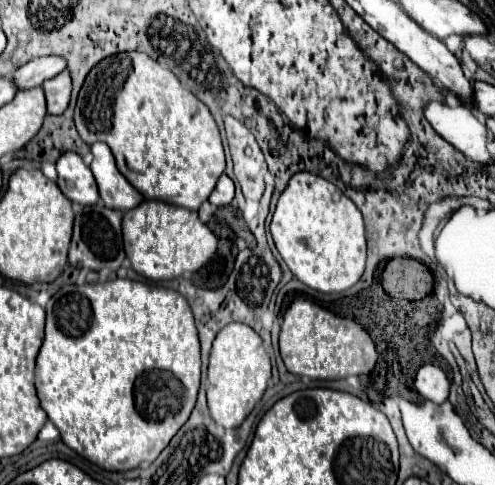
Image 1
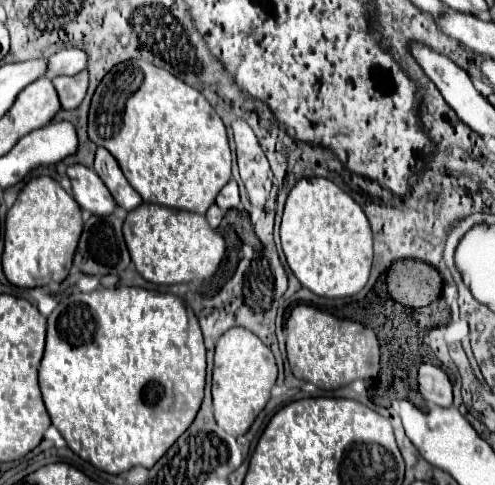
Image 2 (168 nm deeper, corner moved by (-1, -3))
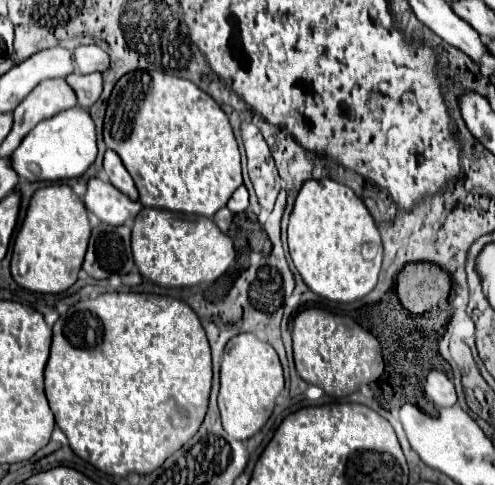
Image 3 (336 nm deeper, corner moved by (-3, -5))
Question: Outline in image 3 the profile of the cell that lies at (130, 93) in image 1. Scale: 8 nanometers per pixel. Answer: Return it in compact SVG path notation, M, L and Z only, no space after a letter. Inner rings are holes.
M155 70L125 74L113 88L103 138L133 176L139 202L149 208L213 218L243 184L239 146L229 118L207 92L185 78Z

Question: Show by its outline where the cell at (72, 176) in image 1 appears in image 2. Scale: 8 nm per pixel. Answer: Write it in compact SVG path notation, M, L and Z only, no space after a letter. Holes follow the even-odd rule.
M73 164L67 168L67 176L71 180L71 194L81 208L99 216L107 216L115 210L113 196L91 168Z

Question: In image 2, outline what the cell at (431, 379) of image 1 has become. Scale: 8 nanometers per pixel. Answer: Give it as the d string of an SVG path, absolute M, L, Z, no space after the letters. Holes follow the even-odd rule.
M421 364L417 380L419 380L419 392L427 402L433 402L437 406L449 406L453 402L449 376L439 366Z

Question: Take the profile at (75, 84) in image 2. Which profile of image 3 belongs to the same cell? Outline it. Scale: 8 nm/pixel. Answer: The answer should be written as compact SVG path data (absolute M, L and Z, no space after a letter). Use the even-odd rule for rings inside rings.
M93 72L93 74L69 74L67 76L67 84L75 90L77 94L77 100L79 100L79 106L83 108L89 108L93 106L101 92L103 92L103 74L101 72Z

